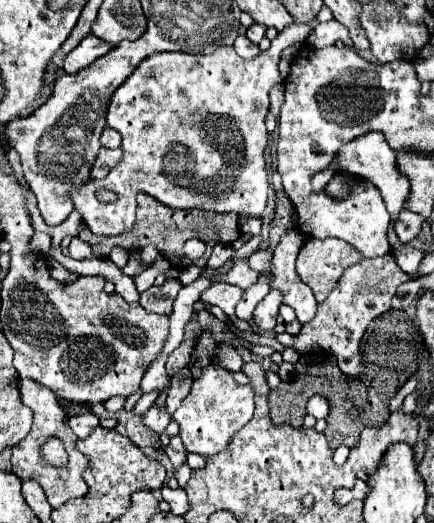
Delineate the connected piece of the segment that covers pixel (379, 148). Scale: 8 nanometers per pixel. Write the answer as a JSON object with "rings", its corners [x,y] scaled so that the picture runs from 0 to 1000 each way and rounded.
{"rings":[[[839,254],[834,262],[820,262],[816,270],[788,277],[788,285],[779,289],[779,300],[770,300],[770,315],[719,338],[719,361],[742,365],[751,358],[751,350],[765,342],[765,335],[779,331],[779,327],[802,327],[802,331],[816,331],[825,338],[848,342],[880,369],[885,388],[889,388],[899,407],[922,407],[926,403],[926,392],[931,392],[931,384],[945,369],[940,342],[912,323],[912,293],[908,293],[908,285],[899,285],[899,277],[880,262],[880,254]]]}

